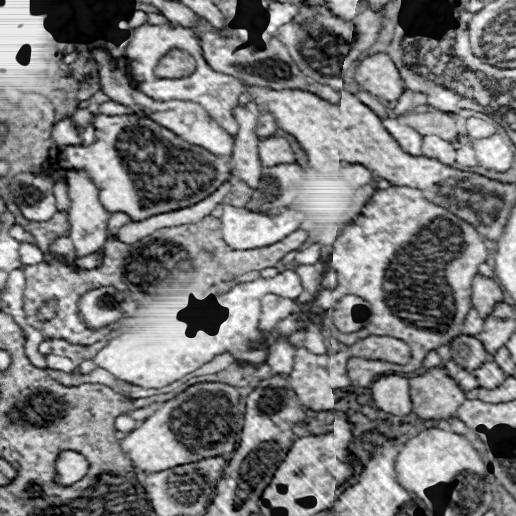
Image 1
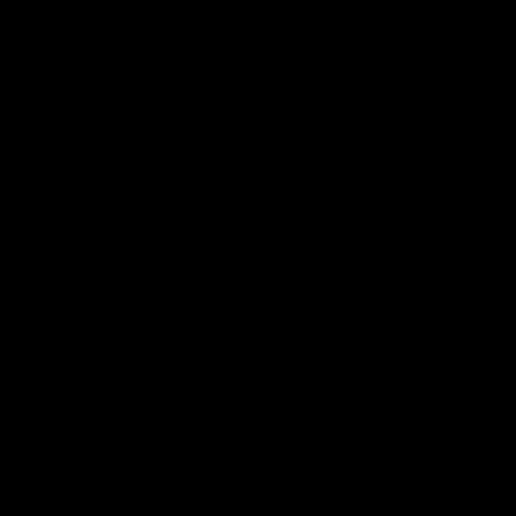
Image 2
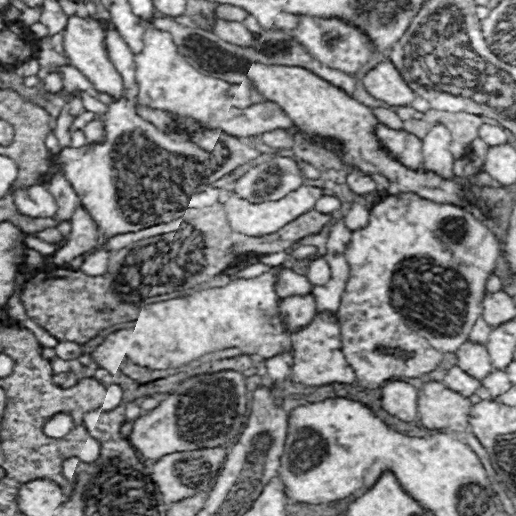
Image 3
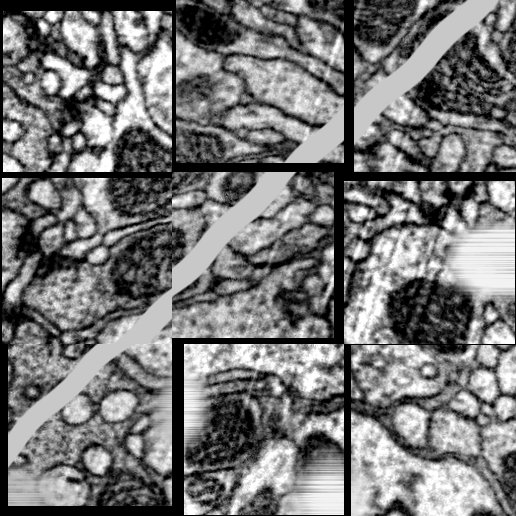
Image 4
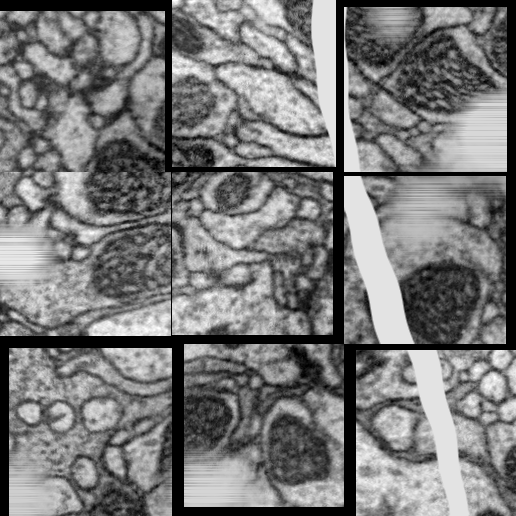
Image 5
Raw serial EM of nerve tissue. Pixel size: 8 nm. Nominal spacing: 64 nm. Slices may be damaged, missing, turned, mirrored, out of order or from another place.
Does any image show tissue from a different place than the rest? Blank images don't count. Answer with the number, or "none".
none

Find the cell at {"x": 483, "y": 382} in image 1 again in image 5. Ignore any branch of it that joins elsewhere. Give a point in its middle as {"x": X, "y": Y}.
{"x": 509, "y": 412}

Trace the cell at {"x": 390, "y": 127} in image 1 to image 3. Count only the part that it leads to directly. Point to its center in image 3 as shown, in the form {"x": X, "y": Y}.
{"x": 405, "y": 147}

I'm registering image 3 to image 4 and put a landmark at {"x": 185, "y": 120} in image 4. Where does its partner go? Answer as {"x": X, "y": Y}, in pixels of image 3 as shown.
{"x": 183, "y": 147}

